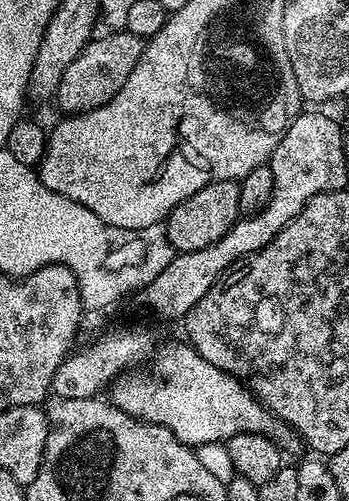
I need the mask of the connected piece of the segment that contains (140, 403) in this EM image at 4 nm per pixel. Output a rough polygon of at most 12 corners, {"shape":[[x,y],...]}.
{"shape":[[188,341],[146,374],[118,377],[113,405],[194,448],[270,433],[240,379]]}

